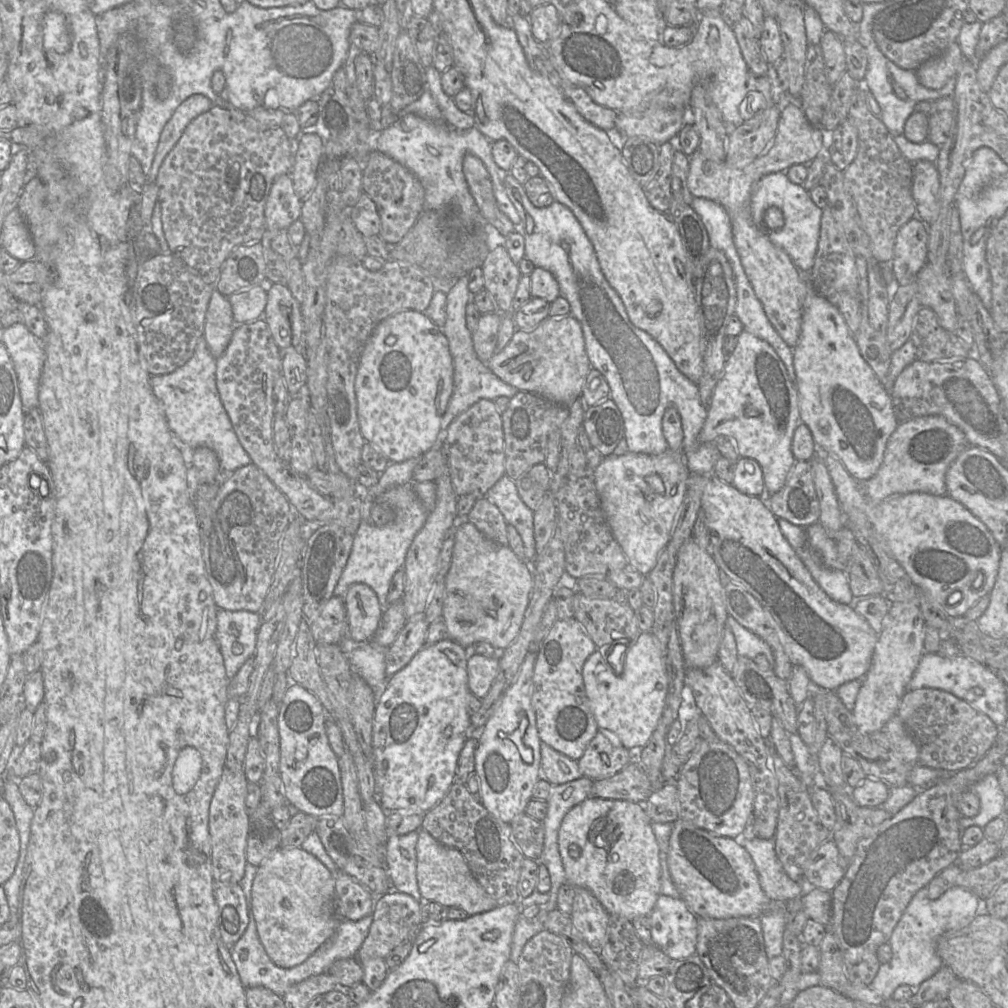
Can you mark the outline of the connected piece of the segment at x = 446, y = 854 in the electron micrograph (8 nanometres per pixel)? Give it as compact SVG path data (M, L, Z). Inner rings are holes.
M424 829L418 830L416 855L418 887L424 902L460 908L468 916L487 912L498 906L473 876L462 853L443 845Z

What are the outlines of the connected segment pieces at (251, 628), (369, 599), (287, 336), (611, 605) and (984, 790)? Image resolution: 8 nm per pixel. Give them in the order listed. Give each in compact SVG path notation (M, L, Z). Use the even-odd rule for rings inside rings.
M217 609L215 638L229 680L255 654L261 614L245 610Z
M353 583L344 596L344 604L351 644L371 640L383 614L373 589L364 583Z
M265 279L260 286L268 292L263 318L277 346L281 350L288 348L302 350L304 324L301 304L287 285L271 283Z
M577 592L574 618L591 637L597 649L636 642L641 631L634 610L614 598L588 597Z
M995 774L986 775L974 783L969 791L976 794L980 800L979 813L972 817L961 817L959 821L961 833L970 826L984 828L991 820L1005 816L1006 795L1000 788Z

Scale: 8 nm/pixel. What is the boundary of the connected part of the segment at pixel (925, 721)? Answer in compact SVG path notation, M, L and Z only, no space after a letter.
M934 688L907 692L900 702L898 715L918 744L918 763L952 773L977 763L993 746L1000 731L987 715L966 701Z

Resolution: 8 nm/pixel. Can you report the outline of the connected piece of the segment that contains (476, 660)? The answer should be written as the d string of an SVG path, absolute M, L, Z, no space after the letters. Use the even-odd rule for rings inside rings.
M472 654L467 662L468 687L479 699L485 698L499 672L499 658Z

